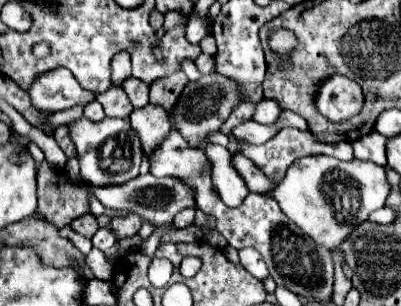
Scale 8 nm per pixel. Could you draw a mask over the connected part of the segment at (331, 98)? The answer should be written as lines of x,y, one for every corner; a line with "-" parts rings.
332,75
318,85
314,105
330,121
342,123
362,111
364,93
356,81
344,75

